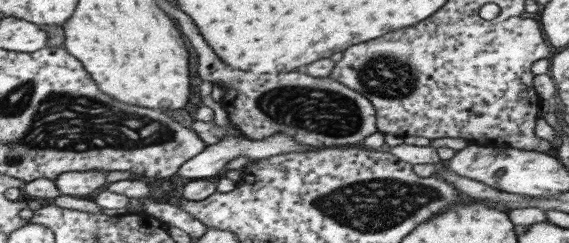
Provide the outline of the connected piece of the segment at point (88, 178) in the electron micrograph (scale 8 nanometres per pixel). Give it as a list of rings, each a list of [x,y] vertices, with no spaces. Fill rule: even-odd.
[[[79,170],[78,172],[65,172],[54,179],[57,191],[60,195],[81,197],[97,187],[101,187],[105,181],[105,173],[99,170]]]

